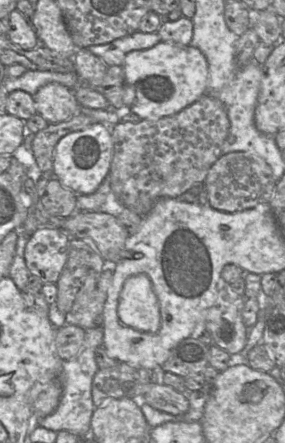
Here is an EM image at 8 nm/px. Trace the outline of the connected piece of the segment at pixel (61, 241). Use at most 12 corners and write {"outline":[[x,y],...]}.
{"outline":[[51,228],[29,236],[24,259],[43,284],[56,283],[70,237]]}

